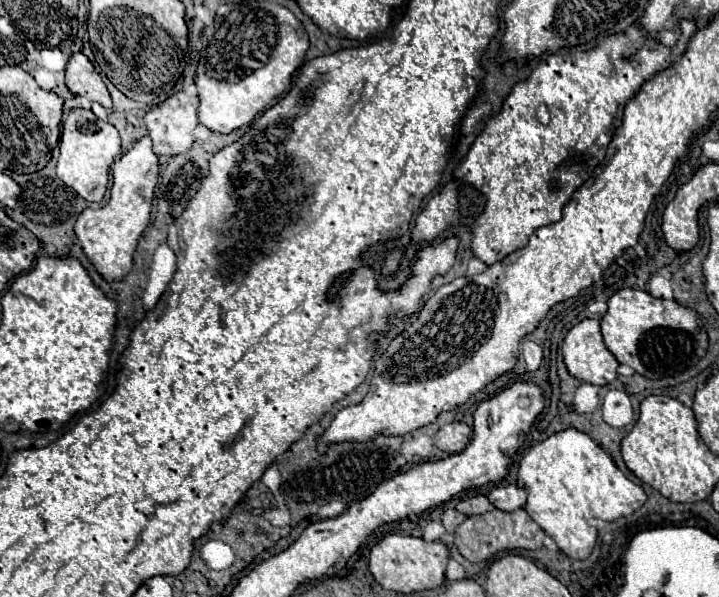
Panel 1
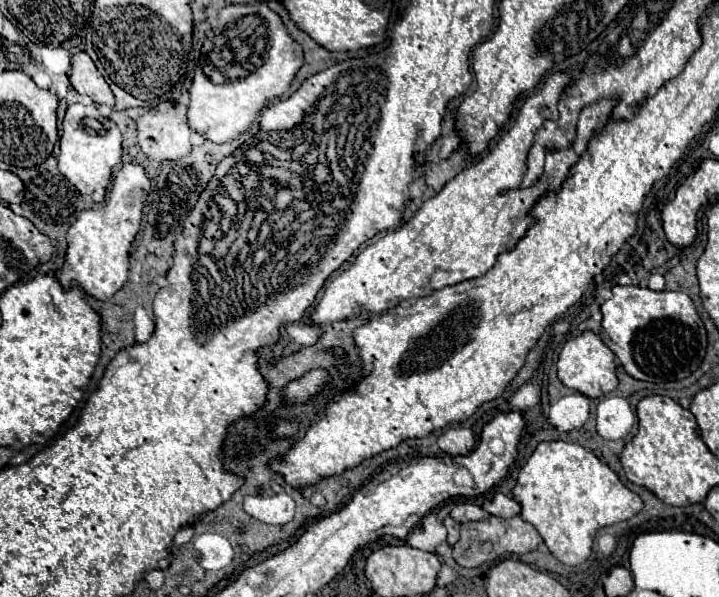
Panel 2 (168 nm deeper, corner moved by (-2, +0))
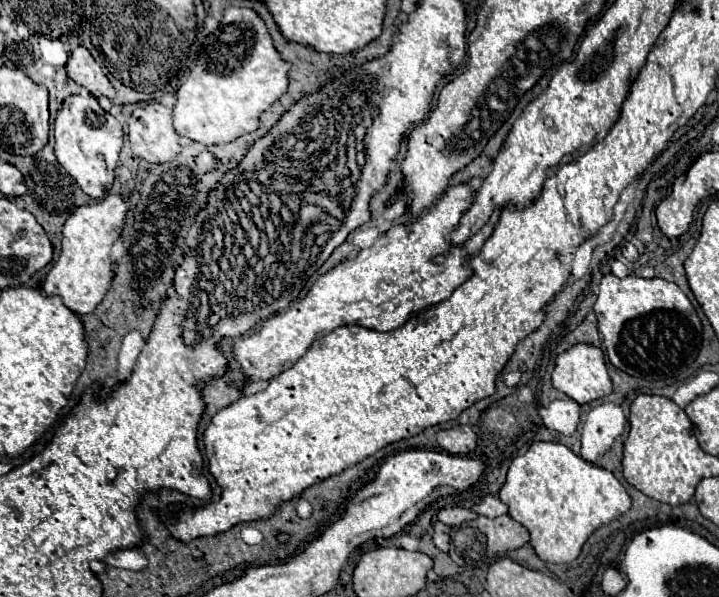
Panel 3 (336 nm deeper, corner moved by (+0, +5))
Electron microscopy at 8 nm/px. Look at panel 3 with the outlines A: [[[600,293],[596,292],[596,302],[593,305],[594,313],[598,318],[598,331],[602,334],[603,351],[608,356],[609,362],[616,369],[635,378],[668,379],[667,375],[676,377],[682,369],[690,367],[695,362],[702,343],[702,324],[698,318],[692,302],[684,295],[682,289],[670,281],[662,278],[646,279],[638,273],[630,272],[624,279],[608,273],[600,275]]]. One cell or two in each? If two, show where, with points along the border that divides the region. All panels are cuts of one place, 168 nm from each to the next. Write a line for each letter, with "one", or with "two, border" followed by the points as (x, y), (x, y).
A: one

